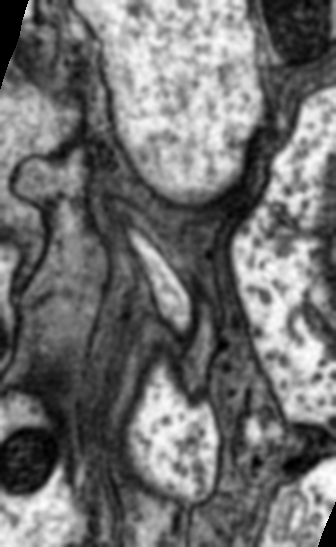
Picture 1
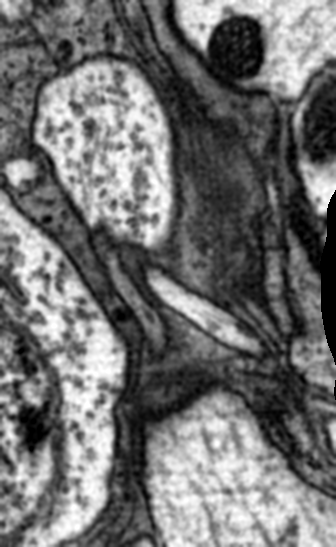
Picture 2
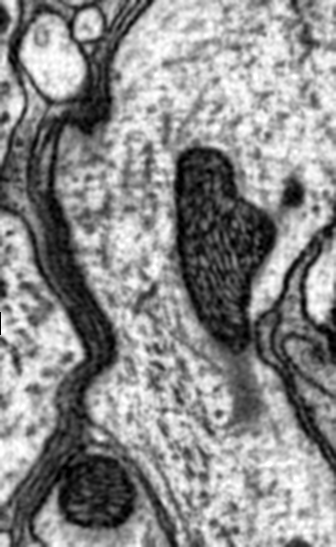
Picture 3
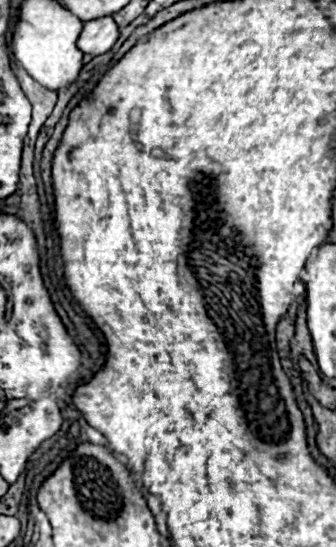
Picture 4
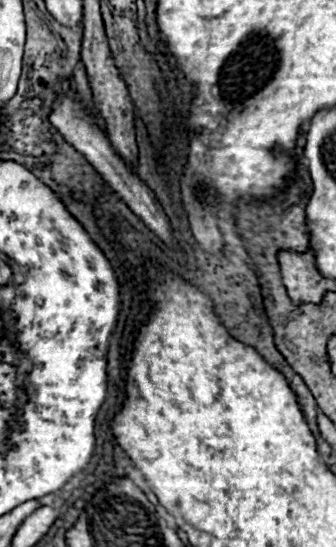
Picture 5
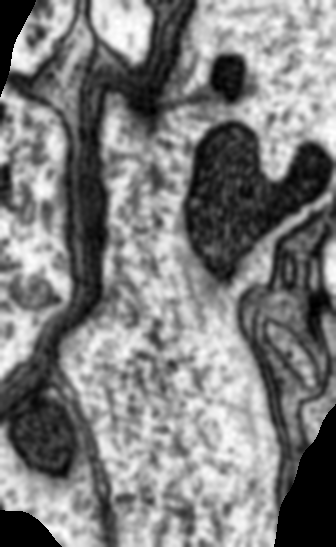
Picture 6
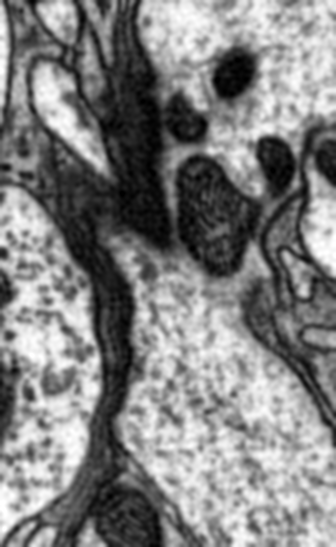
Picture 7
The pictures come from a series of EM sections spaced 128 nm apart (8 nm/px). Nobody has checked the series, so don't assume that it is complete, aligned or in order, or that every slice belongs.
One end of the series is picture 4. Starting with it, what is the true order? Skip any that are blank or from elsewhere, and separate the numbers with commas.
4, 3, 6, 7, 5, 1, 2

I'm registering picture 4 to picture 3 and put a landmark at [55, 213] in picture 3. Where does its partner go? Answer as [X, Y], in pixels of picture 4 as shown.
[67, 213]

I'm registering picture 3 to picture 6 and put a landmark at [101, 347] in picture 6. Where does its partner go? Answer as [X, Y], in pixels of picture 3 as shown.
[140, 404]

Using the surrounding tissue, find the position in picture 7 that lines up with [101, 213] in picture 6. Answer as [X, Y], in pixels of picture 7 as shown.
[97, 281]

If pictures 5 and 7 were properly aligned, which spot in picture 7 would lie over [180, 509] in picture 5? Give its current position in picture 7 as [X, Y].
[186, 508]

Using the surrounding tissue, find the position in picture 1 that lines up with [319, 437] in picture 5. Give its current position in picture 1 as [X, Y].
[89, 61]

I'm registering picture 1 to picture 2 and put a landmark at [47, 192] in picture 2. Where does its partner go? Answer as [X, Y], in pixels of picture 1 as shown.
[241, 406]

